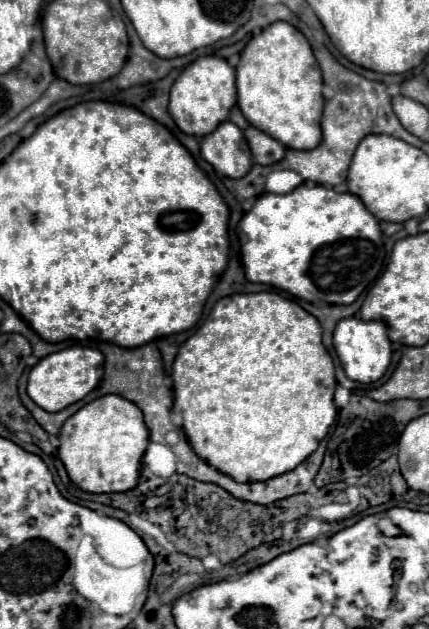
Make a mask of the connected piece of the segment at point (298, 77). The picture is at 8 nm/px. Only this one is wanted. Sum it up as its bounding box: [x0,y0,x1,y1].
[237,22,323,150]

